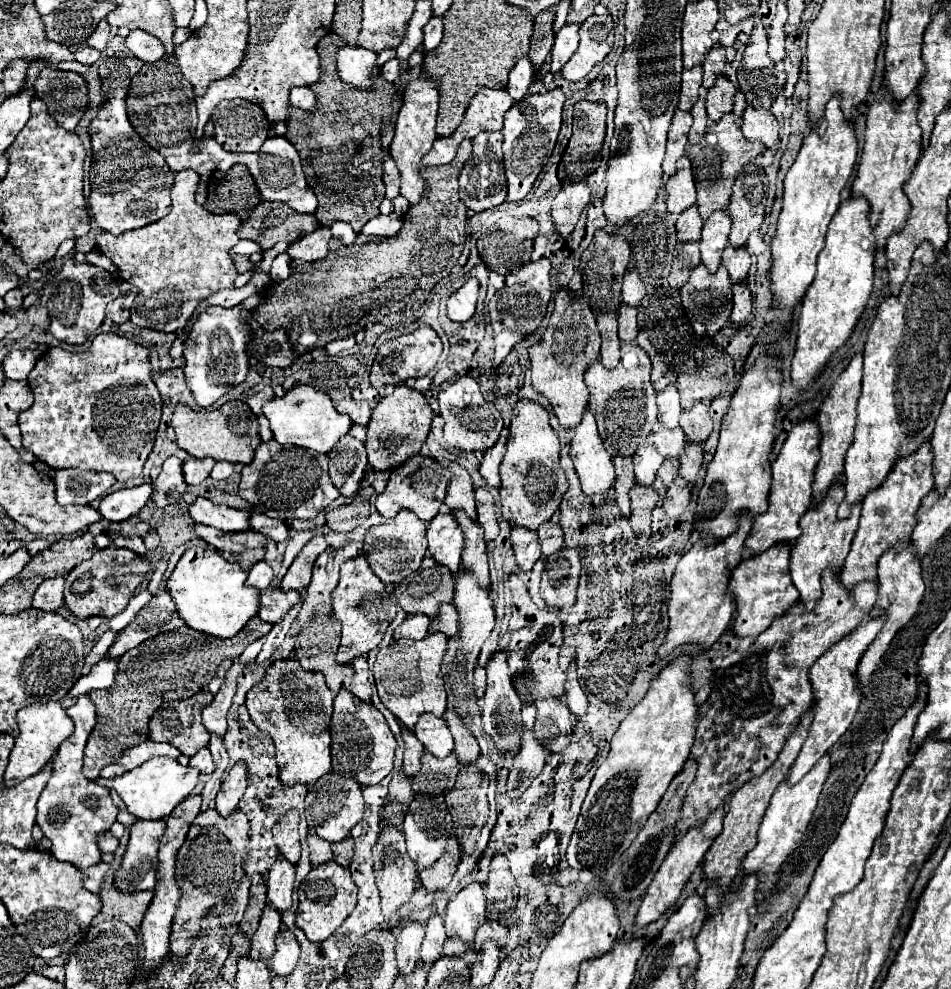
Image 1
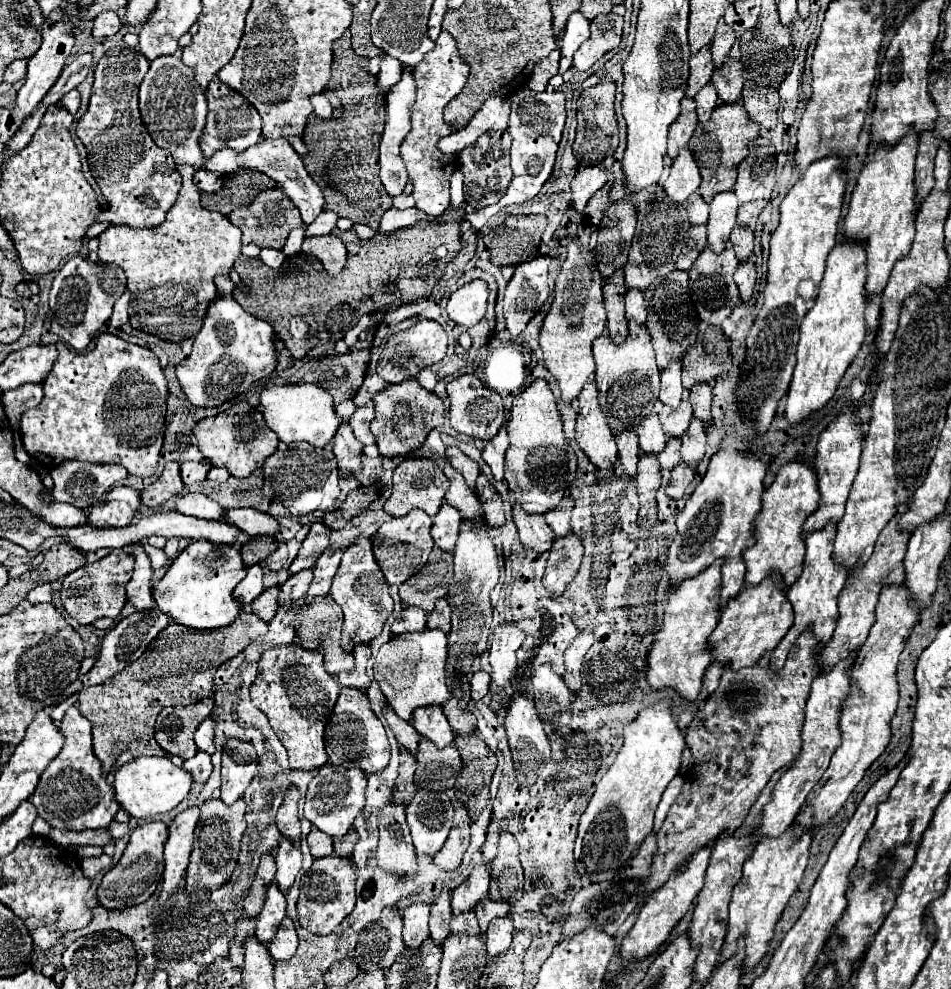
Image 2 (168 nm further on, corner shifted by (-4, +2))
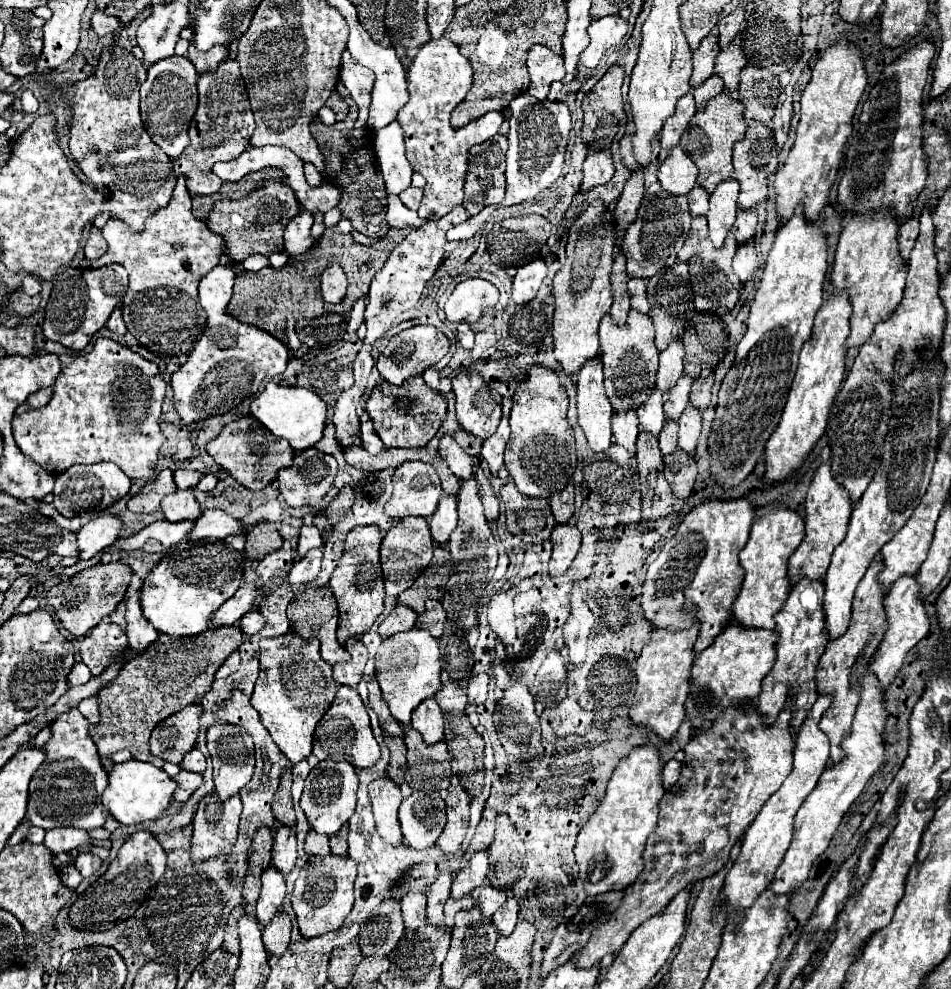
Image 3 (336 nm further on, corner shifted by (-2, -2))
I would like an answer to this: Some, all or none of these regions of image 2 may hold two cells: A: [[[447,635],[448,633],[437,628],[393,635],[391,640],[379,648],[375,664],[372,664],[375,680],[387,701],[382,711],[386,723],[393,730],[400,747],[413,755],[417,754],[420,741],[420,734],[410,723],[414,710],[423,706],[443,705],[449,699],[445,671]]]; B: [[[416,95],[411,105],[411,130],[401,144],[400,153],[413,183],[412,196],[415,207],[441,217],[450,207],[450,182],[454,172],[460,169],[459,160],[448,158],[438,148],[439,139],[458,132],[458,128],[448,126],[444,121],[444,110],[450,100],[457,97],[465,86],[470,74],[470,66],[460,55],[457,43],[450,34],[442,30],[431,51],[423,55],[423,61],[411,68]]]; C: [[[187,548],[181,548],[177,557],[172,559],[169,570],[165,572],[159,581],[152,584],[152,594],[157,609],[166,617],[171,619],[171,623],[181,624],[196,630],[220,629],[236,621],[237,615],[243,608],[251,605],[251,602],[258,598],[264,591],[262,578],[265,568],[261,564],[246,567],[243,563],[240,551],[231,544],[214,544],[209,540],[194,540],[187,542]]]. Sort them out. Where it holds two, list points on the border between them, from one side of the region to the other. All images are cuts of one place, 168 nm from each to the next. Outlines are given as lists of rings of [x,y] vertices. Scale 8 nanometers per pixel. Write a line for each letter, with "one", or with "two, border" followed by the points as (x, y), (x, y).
A: two, border (386, 704), (400, 717), (409, 721)
B: one
C: two, border (248, 567), (245, 575), (232, 590), (233, 597), (243, 607)

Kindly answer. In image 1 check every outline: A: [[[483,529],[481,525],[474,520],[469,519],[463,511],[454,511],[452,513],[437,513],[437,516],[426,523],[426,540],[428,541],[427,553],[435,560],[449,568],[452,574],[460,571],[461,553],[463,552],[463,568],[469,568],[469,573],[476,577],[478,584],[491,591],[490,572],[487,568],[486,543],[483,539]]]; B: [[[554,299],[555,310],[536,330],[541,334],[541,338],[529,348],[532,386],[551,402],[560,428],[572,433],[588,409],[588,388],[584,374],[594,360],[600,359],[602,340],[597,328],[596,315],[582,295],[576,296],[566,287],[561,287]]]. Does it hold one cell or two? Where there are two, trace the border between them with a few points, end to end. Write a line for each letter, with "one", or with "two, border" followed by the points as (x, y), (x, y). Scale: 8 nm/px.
A: two, border (453, 512), (453, 517), (463, 534), (463, 551)
B: one

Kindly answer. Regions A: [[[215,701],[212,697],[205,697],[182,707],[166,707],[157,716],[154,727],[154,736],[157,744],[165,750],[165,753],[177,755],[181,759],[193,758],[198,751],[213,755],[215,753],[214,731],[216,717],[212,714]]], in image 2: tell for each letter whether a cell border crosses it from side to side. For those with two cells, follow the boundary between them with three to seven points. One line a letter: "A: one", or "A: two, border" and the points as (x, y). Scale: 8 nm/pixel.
A: two, border (212, 714), (196, 728), (193, 734), (193, 741), (198, 750)

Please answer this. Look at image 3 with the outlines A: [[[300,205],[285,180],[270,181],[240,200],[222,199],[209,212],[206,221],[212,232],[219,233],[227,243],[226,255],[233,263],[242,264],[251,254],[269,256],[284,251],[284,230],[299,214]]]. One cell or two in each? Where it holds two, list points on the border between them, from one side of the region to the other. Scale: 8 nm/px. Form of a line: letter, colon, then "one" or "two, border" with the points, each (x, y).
A: one

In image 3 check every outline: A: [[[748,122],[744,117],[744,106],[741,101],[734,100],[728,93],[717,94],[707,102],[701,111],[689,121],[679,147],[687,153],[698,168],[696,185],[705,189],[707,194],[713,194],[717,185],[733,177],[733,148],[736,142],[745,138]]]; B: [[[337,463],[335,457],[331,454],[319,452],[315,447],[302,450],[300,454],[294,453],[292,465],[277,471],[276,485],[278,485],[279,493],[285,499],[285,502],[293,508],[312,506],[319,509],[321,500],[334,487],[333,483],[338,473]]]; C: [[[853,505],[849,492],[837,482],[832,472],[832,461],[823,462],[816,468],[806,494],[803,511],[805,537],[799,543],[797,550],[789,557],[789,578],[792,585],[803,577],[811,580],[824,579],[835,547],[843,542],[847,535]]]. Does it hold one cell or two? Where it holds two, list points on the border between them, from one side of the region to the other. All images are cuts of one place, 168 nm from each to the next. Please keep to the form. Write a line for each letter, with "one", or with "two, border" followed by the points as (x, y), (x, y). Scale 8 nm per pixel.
A: one
B: one
C: one

